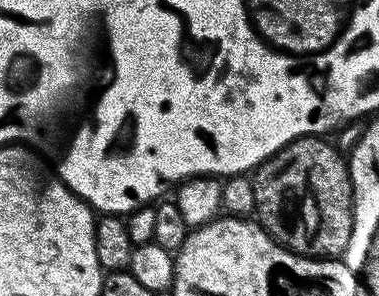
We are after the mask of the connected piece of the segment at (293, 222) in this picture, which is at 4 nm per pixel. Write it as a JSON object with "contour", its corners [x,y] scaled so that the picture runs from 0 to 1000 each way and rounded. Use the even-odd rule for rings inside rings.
{"contour":[[[842,456],[786,463],[670,574],[662,666],[697,780],[802,868],[902,872],[931,780],[926,574],[913,527]]]}

